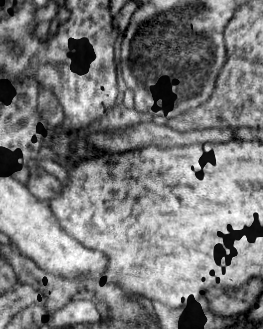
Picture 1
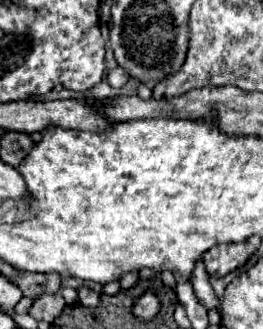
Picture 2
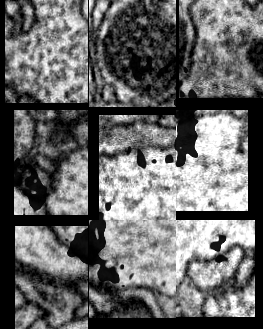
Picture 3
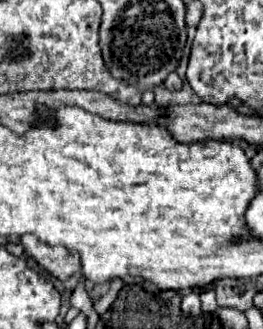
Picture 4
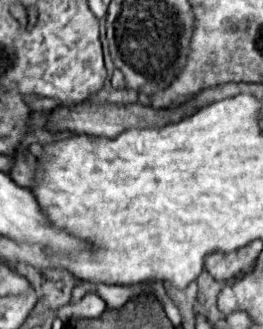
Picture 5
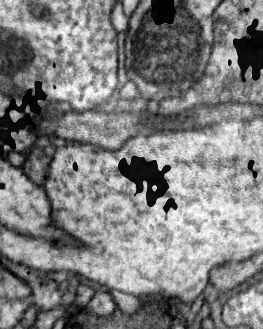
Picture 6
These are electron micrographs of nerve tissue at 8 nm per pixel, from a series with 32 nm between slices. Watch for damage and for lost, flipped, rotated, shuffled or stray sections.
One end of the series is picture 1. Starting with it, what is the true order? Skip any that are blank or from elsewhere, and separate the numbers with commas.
1, 3, 5, 6, 4, 2

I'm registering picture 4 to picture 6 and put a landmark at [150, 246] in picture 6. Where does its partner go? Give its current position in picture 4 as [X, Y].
[144, 236]

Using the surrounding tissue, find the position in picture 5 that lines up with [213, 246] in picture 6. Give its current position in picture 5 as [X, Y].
[204, 230]

